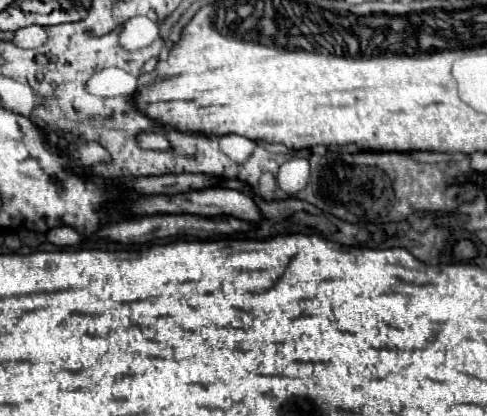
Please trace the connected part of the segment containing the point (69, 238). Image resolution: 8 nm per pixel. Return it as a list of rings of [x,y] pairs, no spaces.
[[[55,227],[47,233],[47,239],[57,247],[73,247],[81,243],[81,235],[73,227]]]

